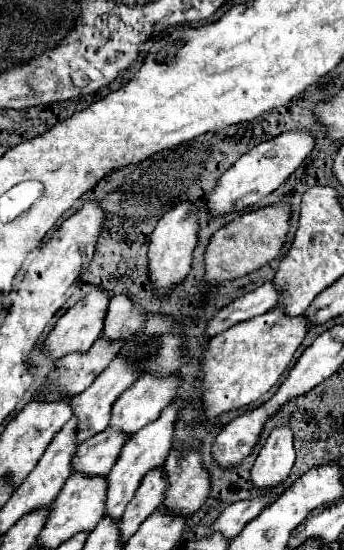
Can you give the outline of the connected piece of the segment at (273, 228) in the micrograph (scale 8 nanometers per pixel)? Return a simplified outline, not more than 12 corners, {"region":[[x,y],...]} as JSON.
{"region":[[289,206],[241,214],[205,252],[207,282],[245,276],[279,256]]}

